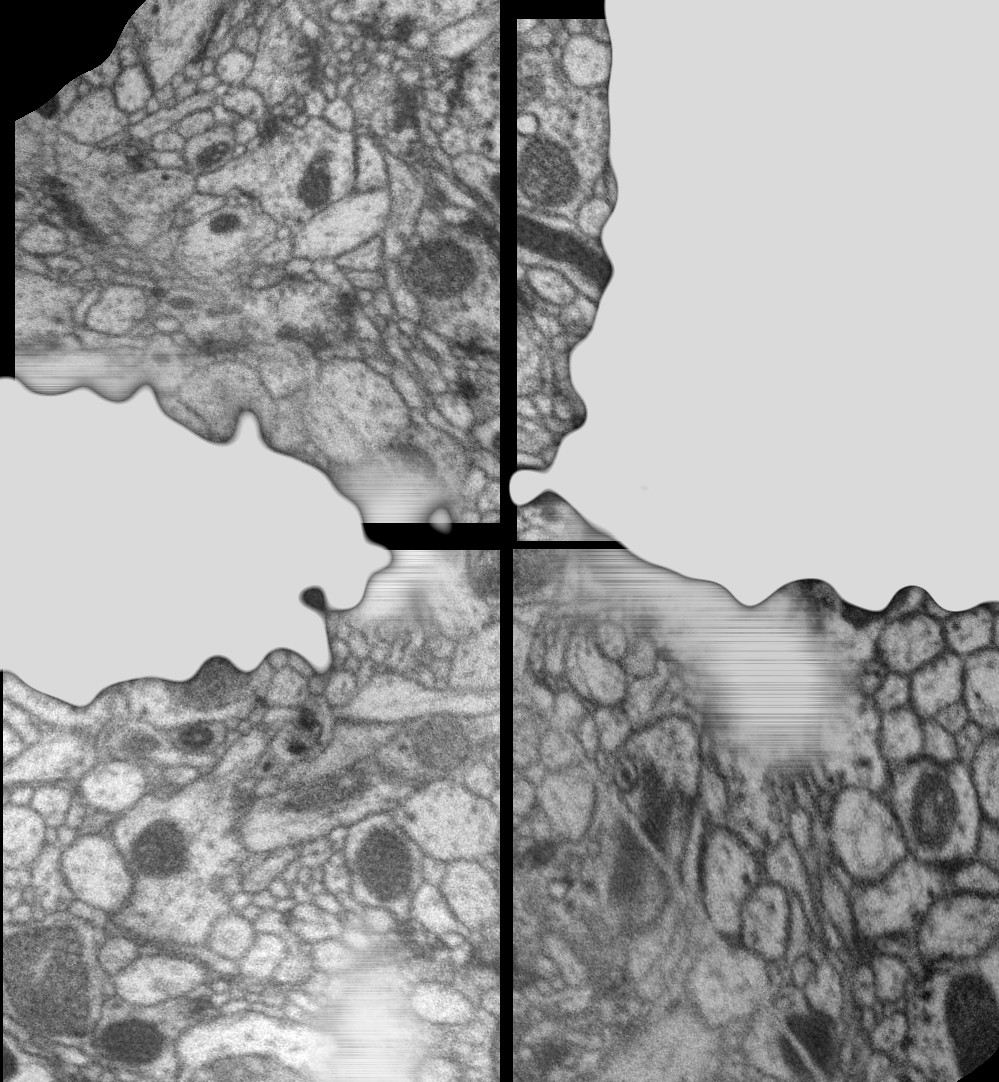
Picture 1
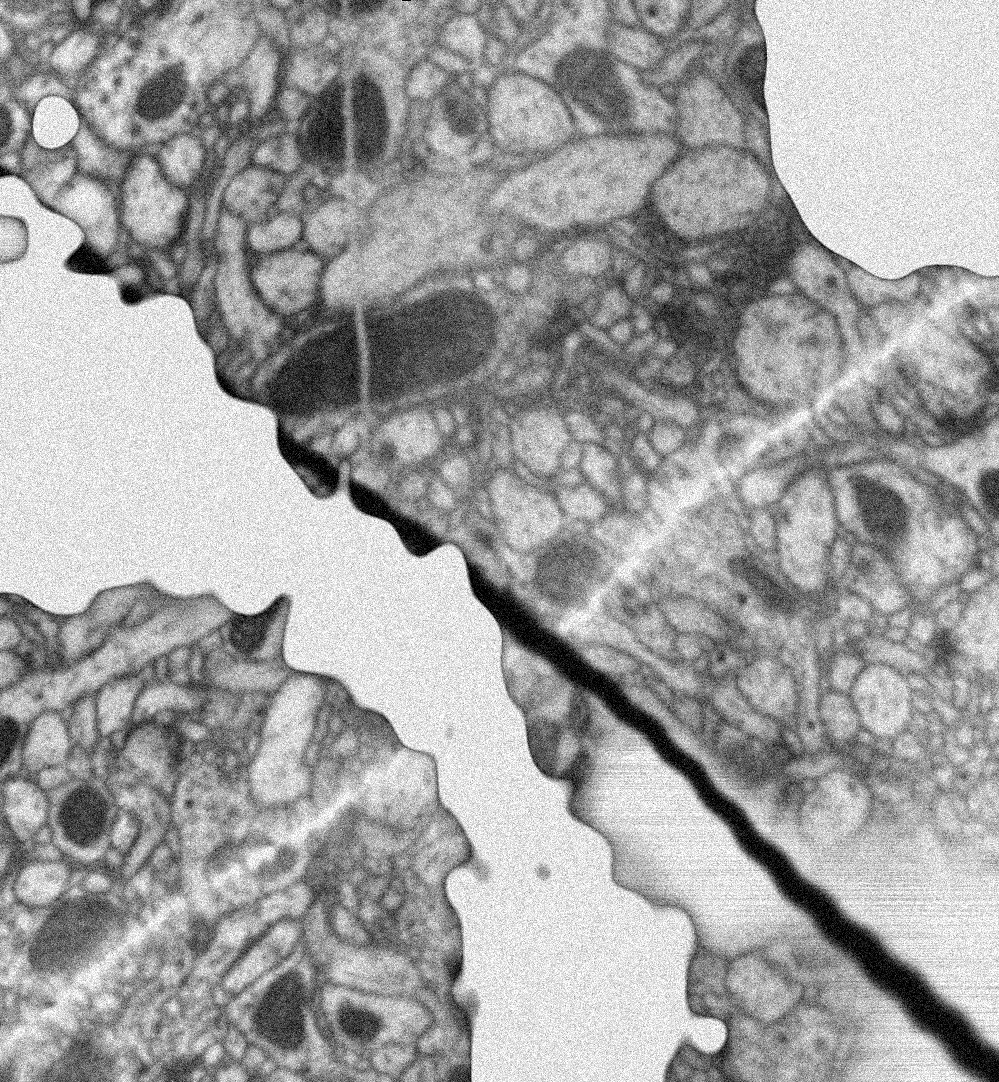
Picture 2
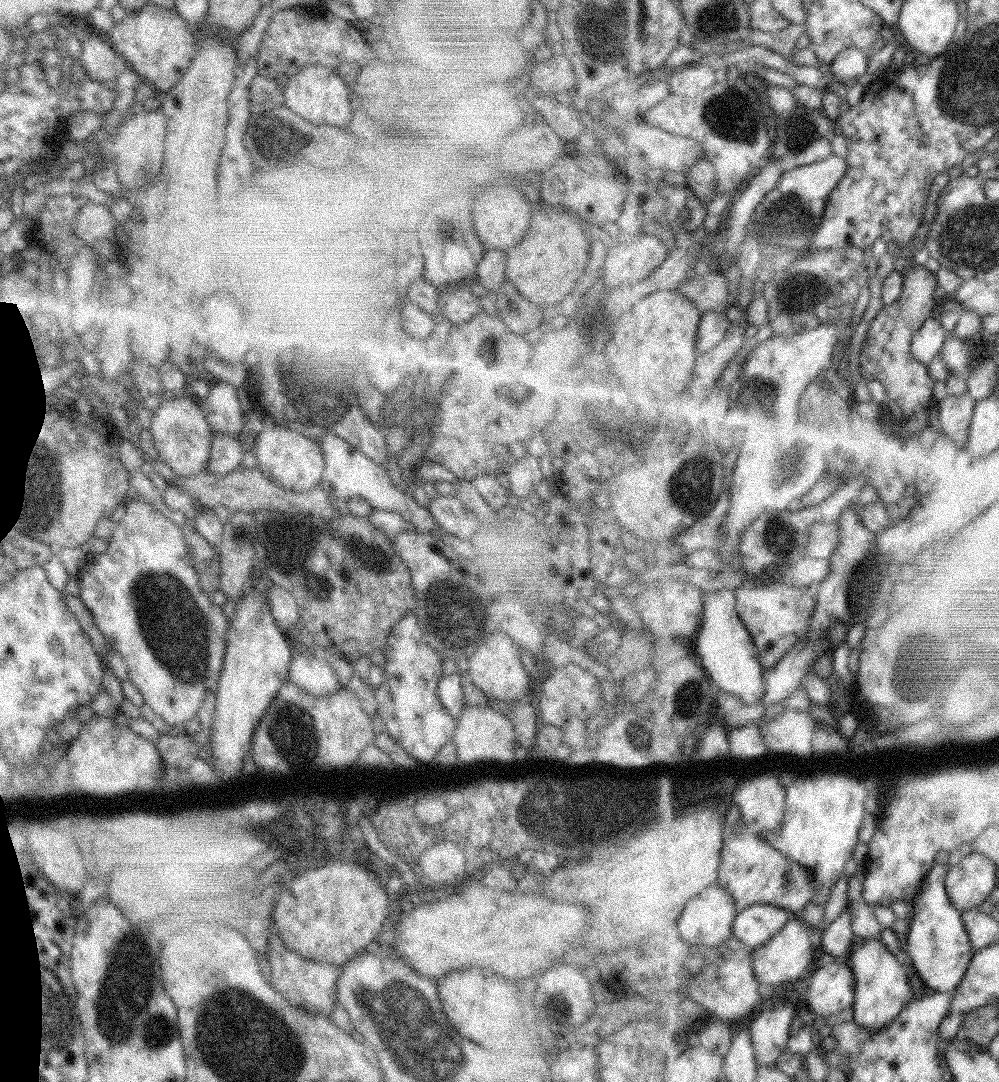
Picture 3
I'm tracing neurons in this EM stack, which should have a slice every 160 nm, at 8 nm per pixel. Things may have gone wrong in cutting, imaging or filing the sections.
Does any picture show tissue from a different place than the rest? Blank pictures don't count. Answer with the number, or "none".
none

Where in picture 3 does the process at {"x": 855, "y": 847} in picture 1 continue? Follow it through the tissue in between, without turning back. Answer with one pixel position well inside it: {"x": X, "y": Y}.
{"x": 883, "y": 986}

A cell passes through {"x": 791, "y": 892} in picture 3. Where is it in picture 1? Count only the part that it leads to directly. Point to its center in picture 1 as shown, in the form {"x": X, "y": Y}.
{"x": 730, "y": 867}

